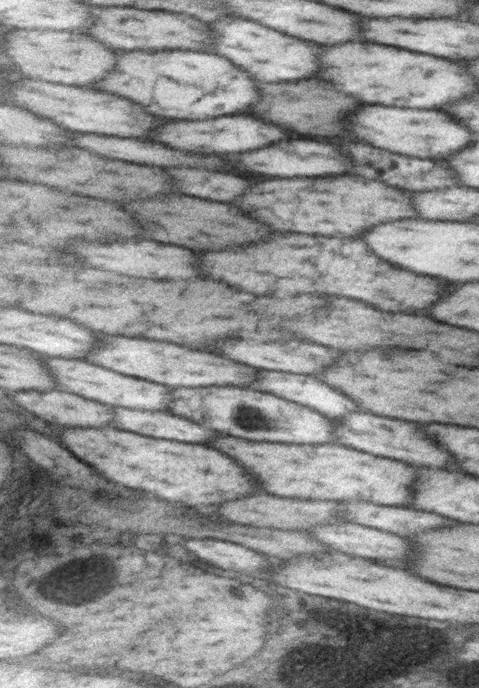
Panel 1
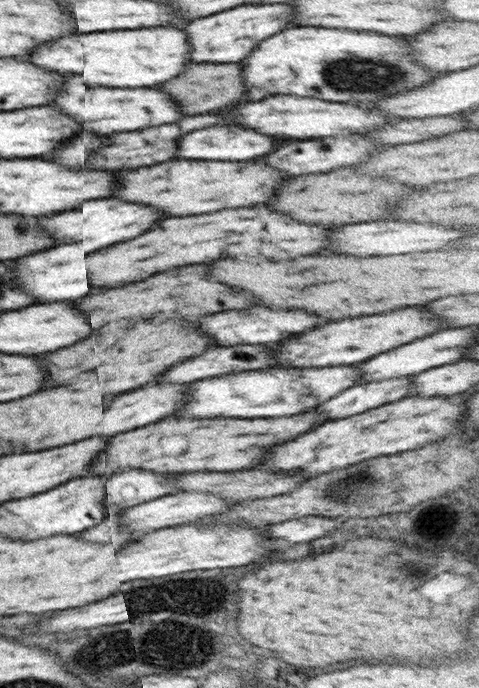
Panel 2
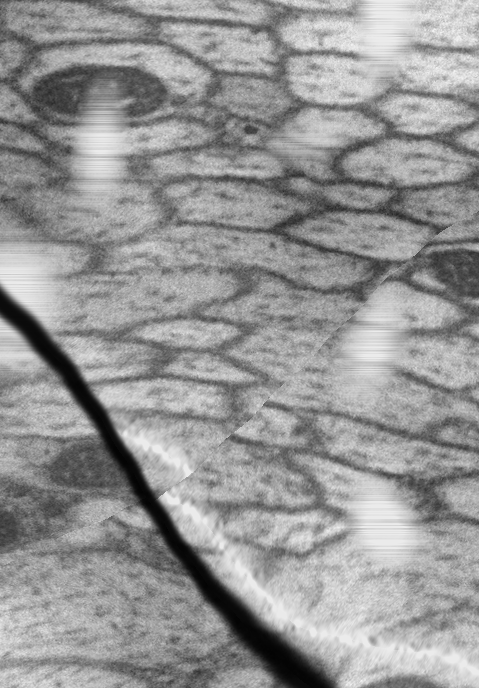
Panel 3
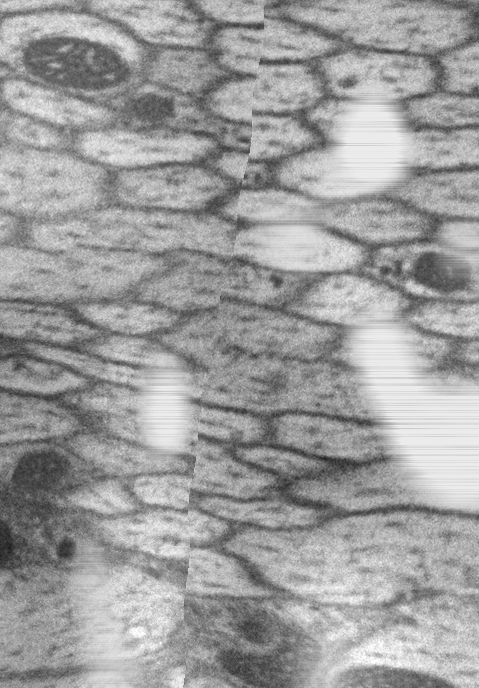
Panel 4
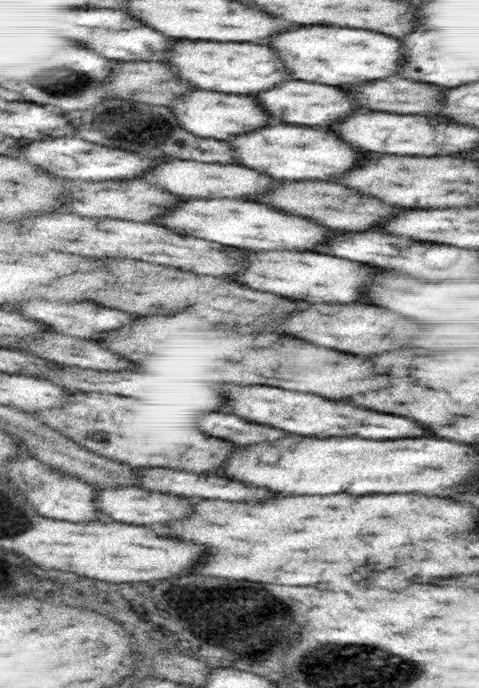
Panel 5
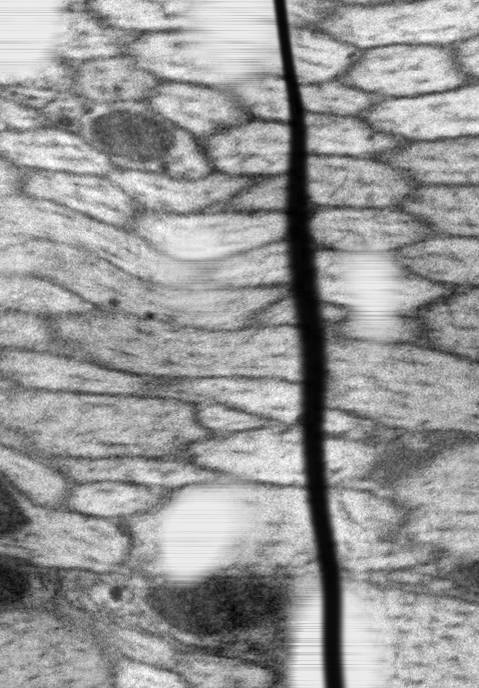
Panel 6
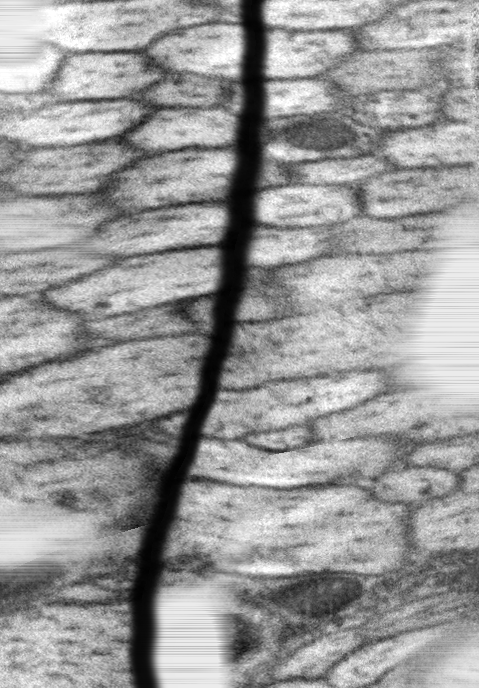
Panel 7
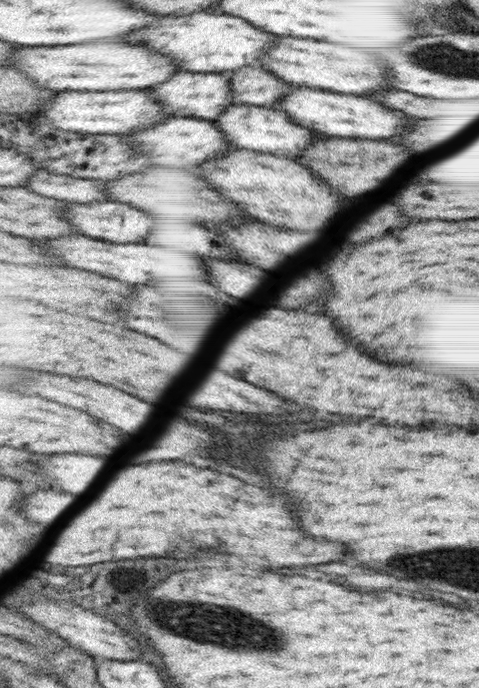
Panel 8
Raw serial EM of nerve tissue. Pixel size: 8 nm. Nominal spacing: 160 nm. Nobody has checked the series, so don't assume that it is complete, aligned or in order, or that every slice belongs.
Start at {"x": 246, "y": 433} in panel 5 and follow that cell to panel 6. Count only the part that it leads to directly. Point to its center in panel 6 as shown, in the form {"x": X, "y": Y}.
{"x": 221, "y": 419}

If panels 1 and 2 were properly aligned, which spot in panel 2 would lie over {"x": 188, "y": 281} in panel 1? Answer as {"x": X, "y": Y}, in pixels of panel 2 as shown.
{"x": 292, "y": 261}

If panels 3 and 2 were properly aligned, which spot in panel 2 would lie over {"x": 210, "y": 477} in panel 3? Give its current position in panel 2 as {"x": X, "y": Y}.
{"x": 248, "y": 446}

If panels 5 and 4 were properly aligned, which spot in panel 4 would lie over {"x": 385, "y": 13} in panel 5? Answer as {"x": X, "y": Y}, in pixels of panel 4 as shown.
{"x": 384, "y": 28}

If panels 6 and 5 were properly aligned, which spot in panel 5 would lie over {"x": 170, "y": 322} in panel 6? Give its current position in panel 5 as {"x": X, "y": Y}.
{"x": 147, "y": 307}

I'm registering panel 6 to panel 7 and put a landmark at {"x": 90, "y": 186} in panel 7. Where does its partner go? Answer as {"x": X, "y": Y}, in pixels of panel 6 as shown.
{"x": 368, "y": 176}

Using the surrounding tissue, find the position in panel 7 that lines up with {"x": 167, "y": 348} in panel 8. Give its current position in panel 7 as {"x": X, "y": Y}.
{"x": 288, "y": 322}

